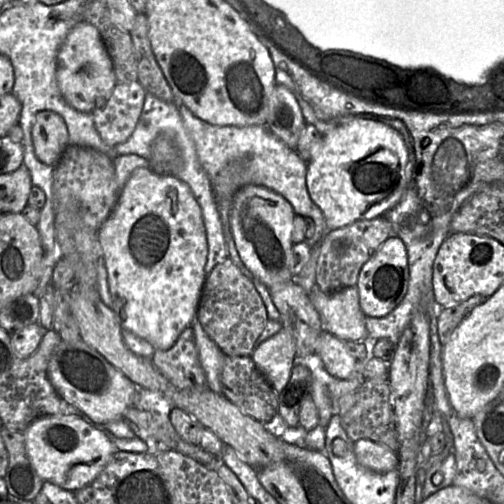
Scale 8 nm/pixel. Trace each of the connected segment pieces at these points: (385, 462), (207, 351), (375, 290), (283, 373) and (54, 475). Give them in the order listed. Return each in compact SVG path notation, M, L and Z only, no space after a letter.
M359 439L354 443L354 453L359 465L376 473L398 470L398 453L369 439Z
M197 317L192 321L190 328L194 333L195 345L206 376L207 386L213 392L222 394L220 375L226 355L208 337Z
M397 236L389 237L362 266L357 283L359 305L367 317L380 318L389 314L406 294L409 279L407 252Z
M281 328L278 333L254 347L251 357L271 388L279 394L289 381L295 354L293 336Z
M50 415L32 422L24 432L28 457L43 481L75 491L87 486L118 451L109 437L78 415Z

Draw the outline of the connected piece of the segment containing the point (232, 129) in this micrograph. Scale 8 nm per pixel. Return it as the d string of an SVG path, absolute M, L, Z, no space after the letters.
M179 105L179 111L194 142L198 160L210 179L229 162L241 163L244 184L272 189L290 203L296 215L310 217L314 223L313 240L320 243L327 233L326 221L322 211L309 196L306 186L307 164L295 150L281 141L267 125L219 126L198 118L185 105Z

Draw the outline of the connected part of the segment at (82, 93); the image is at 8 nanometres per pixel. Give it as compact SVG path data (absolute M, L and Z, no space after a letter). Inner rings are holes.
M81 21L69 31L58 51L56 77L63 98L75 110L92 113L105 106L118 81L114 63L97 27Z

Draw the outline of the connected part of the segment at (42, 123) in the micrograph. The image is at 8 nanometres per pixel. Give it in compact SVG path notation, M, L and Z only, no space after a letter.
M51 110L36 114L32 140L37 158L44 164L56 166L69 144L69 132L64 118Z

